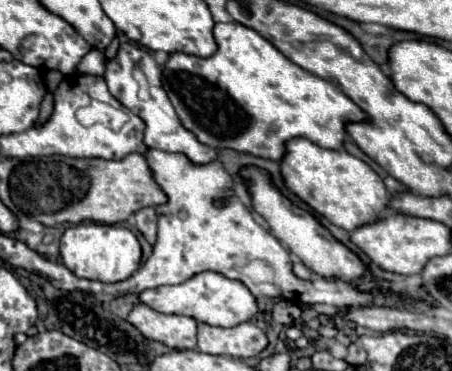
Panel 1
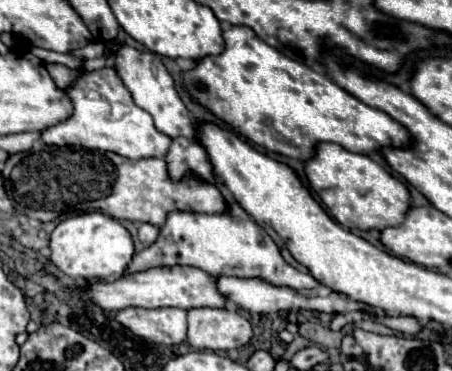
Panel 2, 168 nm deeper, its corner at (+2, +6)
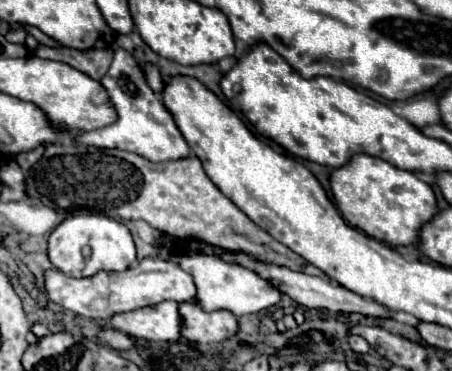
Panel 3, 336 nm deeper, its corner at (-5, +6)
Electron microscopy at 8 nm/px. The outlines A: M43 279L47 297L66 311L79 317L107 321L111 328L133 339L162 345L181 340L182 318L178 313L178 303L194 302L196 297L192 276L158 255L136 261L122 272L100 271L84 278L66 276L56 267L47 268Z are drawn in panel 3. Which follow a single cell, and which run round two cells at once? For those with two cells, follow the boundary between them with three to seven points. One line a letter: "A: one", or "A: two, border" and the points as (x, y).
A: two, border (177, 303), (166, 299), (151, 305), (137, 307), (130, 311), (115, 313), (107, 321)

